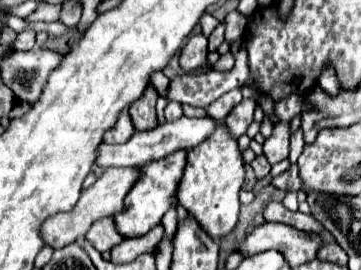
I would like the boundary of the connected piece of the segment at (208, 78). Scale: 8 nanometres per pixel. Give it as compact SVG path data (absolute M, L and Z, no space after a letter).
M238 40L230 47L235 58L234 68L228 72L208 72L200 76L176 76L170 82L168 98L180 104L208 108L222 94L238 88L248 78L248 56L244 54L244 42Z

